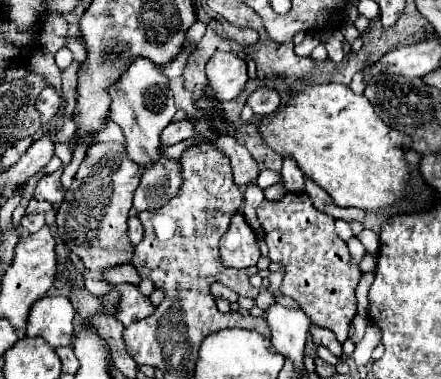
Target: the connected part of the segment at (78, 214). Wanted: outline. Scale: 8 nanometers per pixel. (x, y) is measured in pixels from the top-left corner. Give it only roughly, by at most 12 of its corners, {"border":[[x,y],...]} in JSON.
{"border":[[120,143],[88,149],[56,213],[58,235],[102,297],[128,263],[140,167]]}

